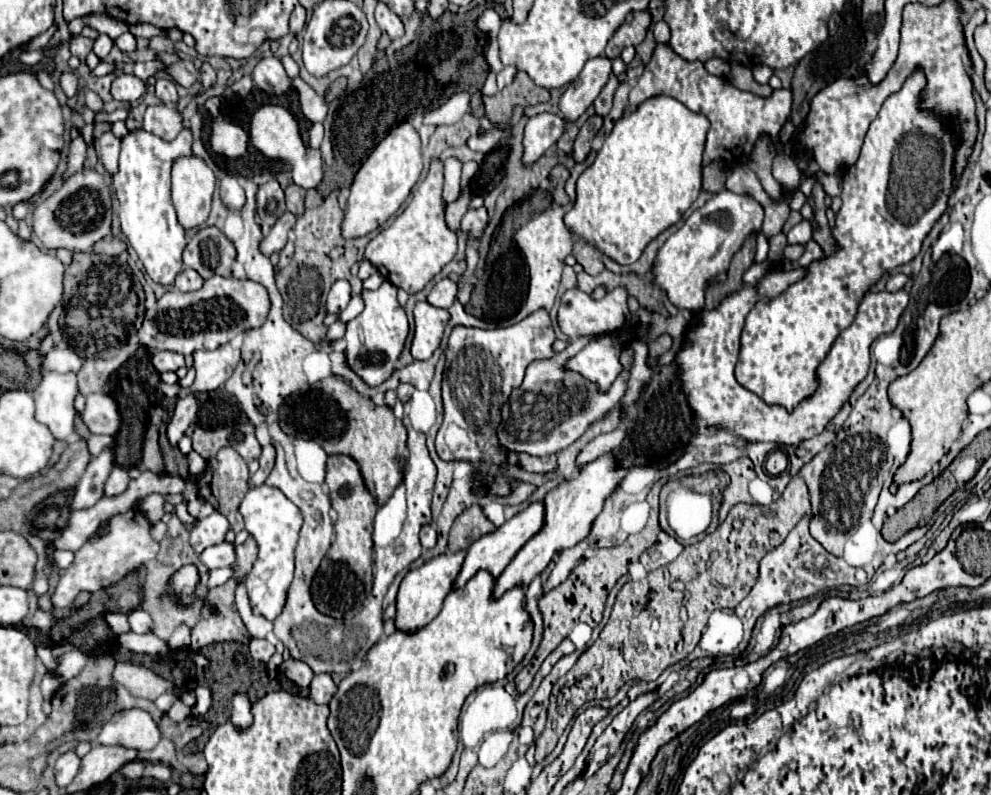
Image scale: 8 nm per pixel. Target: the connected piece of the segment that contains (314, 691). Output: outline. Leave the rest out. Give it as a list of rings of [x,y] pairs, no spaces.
[[[316,674],[312,678],[312,684],[310,684],[310,698],[316,702],[316,704],[328,704],[332,700],[332,696],[336,694],[336,684],[332,682],[330,674]]]

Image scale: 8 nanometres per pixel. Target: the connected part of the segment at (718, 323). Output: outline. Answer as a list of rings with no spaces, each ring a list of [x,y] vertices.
[[[804,268],[792,272],[774,270],[760,284],[744,286],[740,292],[736,292],[736,296],[728,296],[728,300],[724,300],[720,308],[708,310],[704,312],[704,316],[700,316],[702,318],[700,326],[690,332],[690,344],[676,354],[676,362],[682,366],[684,392],[688,392],[688,404],[694,410],[696,434],[712,436],[720,430],[726,430],[744,436],[748,442],[774,442],[774,444],[798,444],[812,436],[818,436],[826,428],[828,420],[832,420],[832,416],[840,410],[840,404],[848,400],[848,392],[852,392],[852,388],[868,374],[870,344],[878,336],[894,332],[908,304],[908,294],[904,290],[894,294],[886,290],[878,294],[868,292],[858,308],[854,322],[840,332],[830,354],[820,364],[818,390],[808,400],[802,400],[792,414],[788,414],[784,412],[784,408],[768,406],[754,392],[742,388],[734,378],[734,364],[738,360],[744,316],[752,310],[752,304],[758,298],[778,296],[784,288],[788,288],[788,284],[800,280],[800,276],[804,276]]]

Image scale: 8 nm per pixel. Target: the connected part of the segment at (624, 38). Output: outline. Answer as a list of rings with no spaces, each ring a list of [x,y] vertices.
[[[640,10],[640,12],[630,12],[624,20],[624,24],[616,30],[616,34],[612,36],[612,40],[606,46],[606,56],[608,58],[616,58],[620,56],[620,52],[626,46],[638,46],[648,32],[648,26],[652,22],[652,14],[648,10]]]

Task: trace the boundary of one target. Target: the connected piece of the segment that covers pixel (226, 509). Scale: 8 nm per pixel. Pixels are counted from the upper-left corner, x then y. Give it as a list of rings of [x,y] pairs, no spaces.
[[[222,448],[214,460],[208,462],[206,472],[198,478],[200,496],[220,514],[228,516],[248,492],[248,464],[234,448]]]

